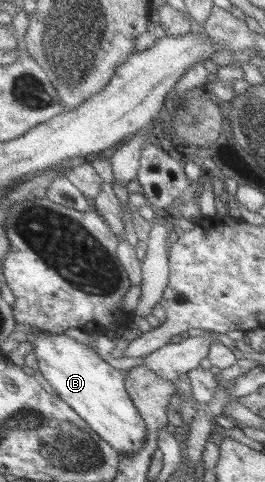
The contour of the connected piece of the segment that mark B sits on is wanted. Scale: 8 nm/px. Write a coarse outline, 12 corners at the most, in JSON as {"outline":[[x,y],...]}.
{"outline":[[30,332],[39,374],[119,454],[147,430],[121,371],[63,334]]}

